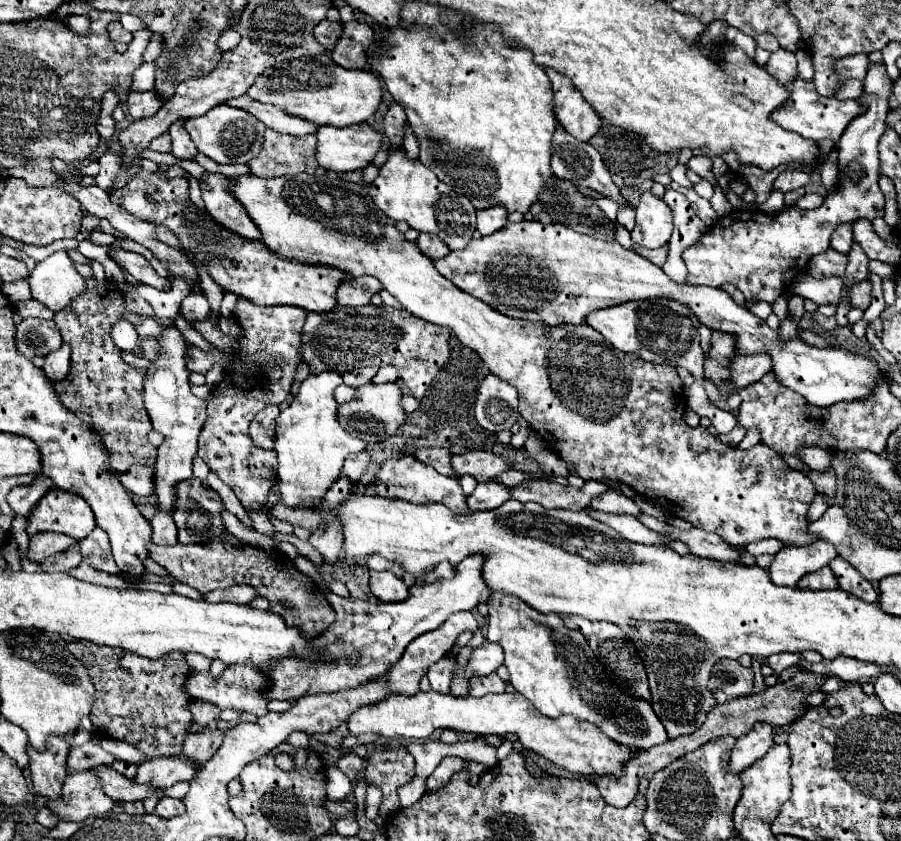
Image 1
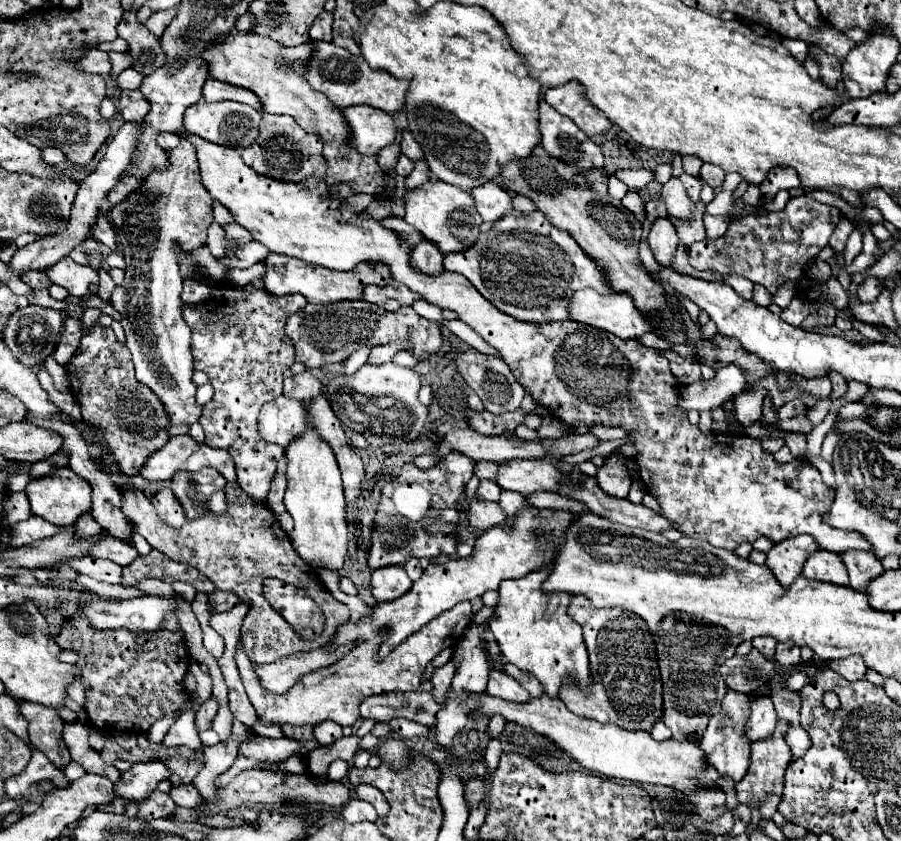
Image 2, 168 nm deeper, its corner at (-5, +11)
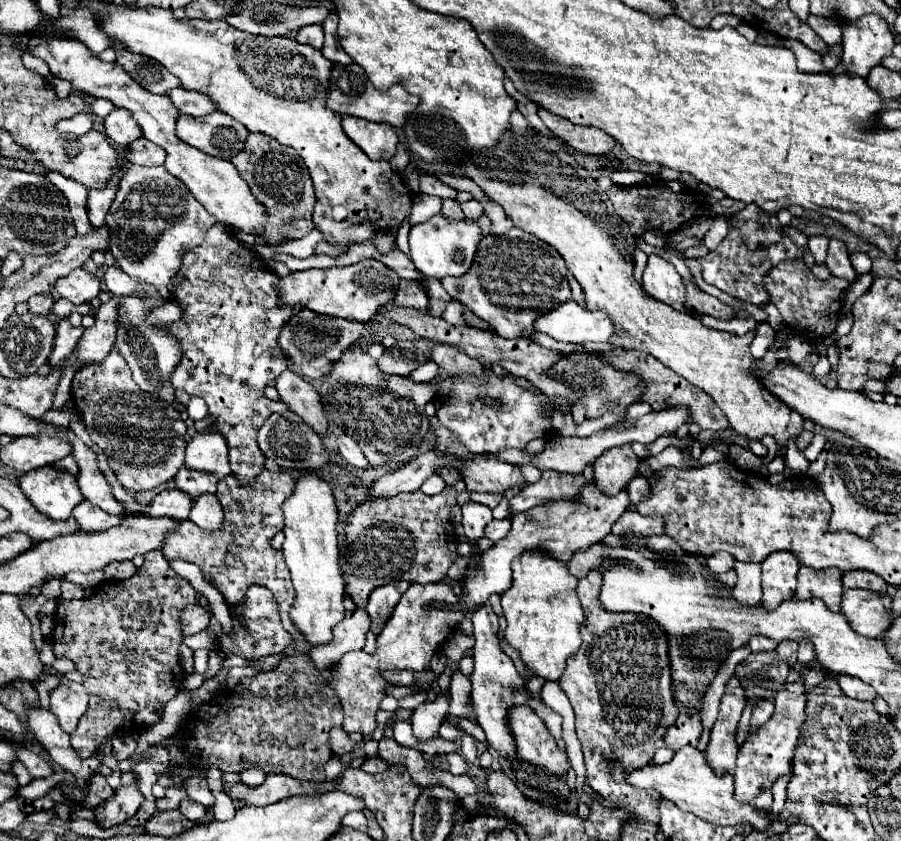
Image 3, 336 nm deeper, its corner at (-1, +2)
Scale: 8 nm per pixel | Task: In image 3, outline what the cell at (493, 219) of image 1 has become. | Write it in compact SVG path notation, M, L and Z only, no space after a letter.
M475 199L461 203L461 209L463 209L465 217L471 219L471 221L475 221L479 215L483 215L483 205L479 201L475 201Z

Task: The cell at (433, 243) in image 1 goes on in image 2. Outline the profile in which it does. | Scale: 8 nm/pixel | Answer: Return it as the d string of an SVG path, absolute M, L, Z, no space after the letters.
M425 238L413 248L411 256L413 268L425 272L425 274L439 274L443 268L443 252L433 244L427 242Z

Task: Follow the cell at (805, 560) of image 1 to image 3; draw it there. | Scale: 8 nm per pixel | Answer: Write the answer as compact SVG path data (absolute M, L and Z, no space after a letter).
M777 551L769 555L765 563L761 563L761 569L763 569L761 605L767 611L773 611L783 601L795 595L799 567L801 565L797 563L797 559L793 559L793 555L789 555L787 551Z

